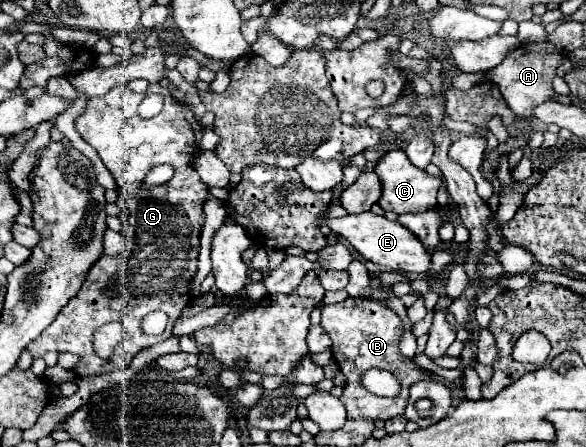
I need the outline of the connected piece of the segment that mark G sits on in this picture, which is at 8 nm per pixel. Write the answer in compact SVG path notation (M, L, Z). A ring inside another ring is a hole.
M159 82L149 84L147 92L157 92L165 98L165 106L155 118L145 120L139 116L137 106L143 100L143 94L135 94L127 90L127 86L117 86L105 96L95 98L97 102L89 100L83 114L75 120L75 130L95 148L118 186L117 206L121 208L119 218L123 222L121 234L125 238L125 252L115 256L115 260L111 256L101 256L89 270L77 296L73 296L63 308L61 318L43 330L27 350L35 358L49 350L77 354L81 358L75 366L79 376L103 374L129 366L137 352L171 336L175 320L191 302L191 280L197 272L199 234L203 228L203 200L209 194L209 188L193 170L193 158L199 152L203 128L195 122L191 108L173 100L171 92L161 88ZM159 164L171 164L175 168L173 178L165 184L143 190L141 184L147 172ZM167 286L175 286L175 296L167 294ZM125 308L131 308L131 312L125 314ZM137 308L141 308L141 314L163 310L169 316L165 332L159 336L143 334ZM125 318L129 318L129 328L125 328L123 340L111 354L109 362L101 360L93 350L93 332L103 322L123 322Z

